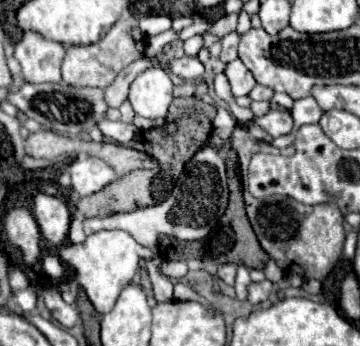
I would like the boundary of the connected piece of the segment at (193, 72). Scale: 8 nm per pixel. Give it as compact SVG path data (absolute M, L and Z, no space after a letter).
M184 56L170 60L170 70L182 80L198 80L204 74L204 64L198 60L198 56Z

